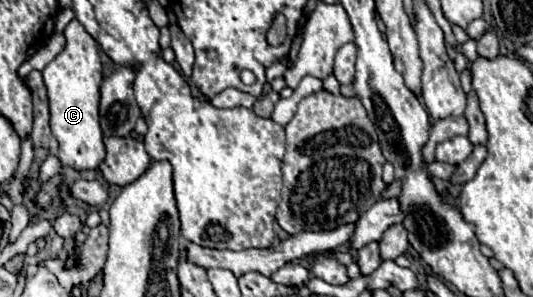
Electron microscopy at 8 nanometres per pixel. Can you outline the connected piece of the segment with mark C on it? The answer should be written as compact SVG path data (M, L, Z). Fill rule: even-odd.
M77 20L65 28L65 38L65 50L43 70L49 92L51 132L59 142L57 158L61 160L61 166L71 166L79 172L95 170L105 160L103 132L99 126L99 86L103 80L99 44Z

